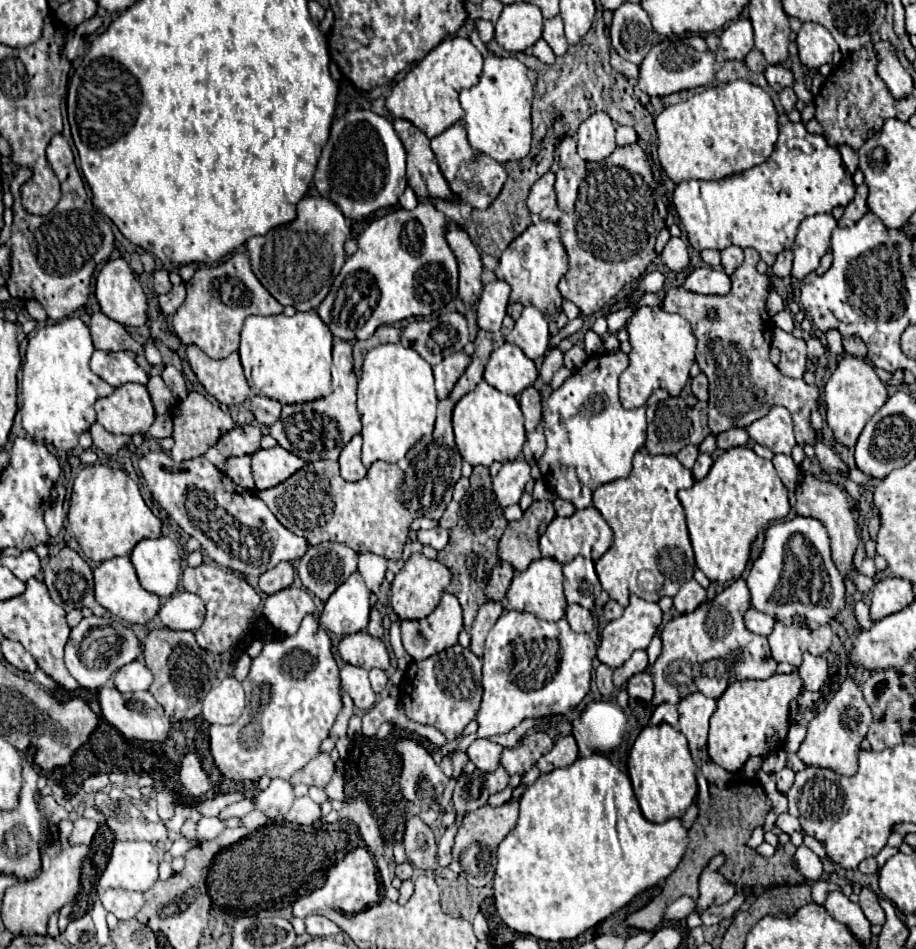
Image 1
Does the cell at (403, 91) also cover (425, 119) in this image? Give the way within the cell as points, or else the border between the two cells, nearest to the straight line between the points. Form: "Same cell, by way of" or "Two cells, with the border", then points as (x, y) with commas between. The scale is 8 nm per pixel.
Same cell, by way of (417, 110)

